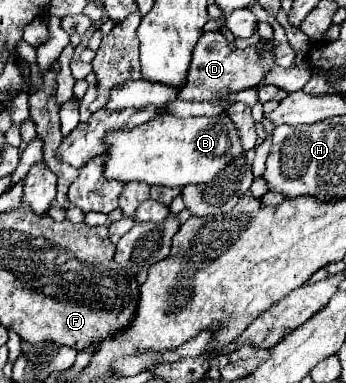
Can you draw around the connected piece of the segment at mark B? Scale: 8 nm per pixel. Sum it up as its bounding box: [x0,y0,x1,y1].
[104,114,244,186]

